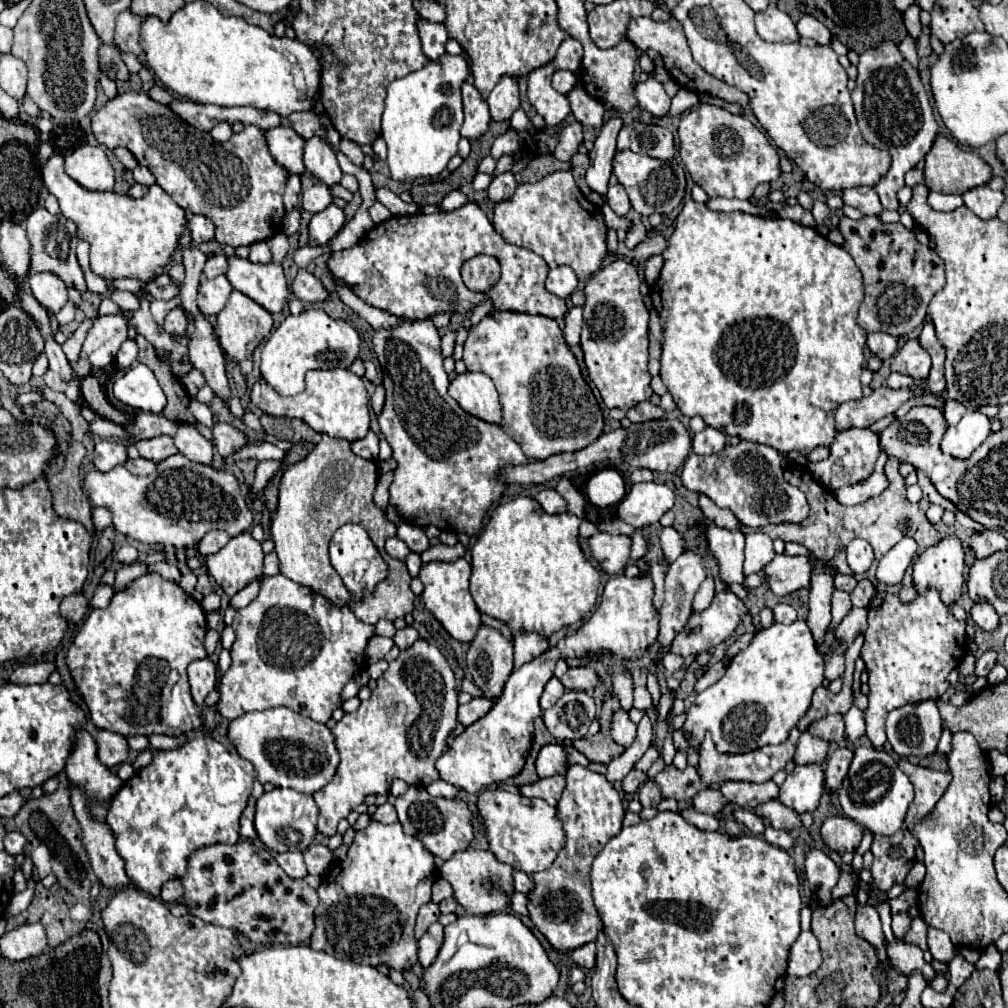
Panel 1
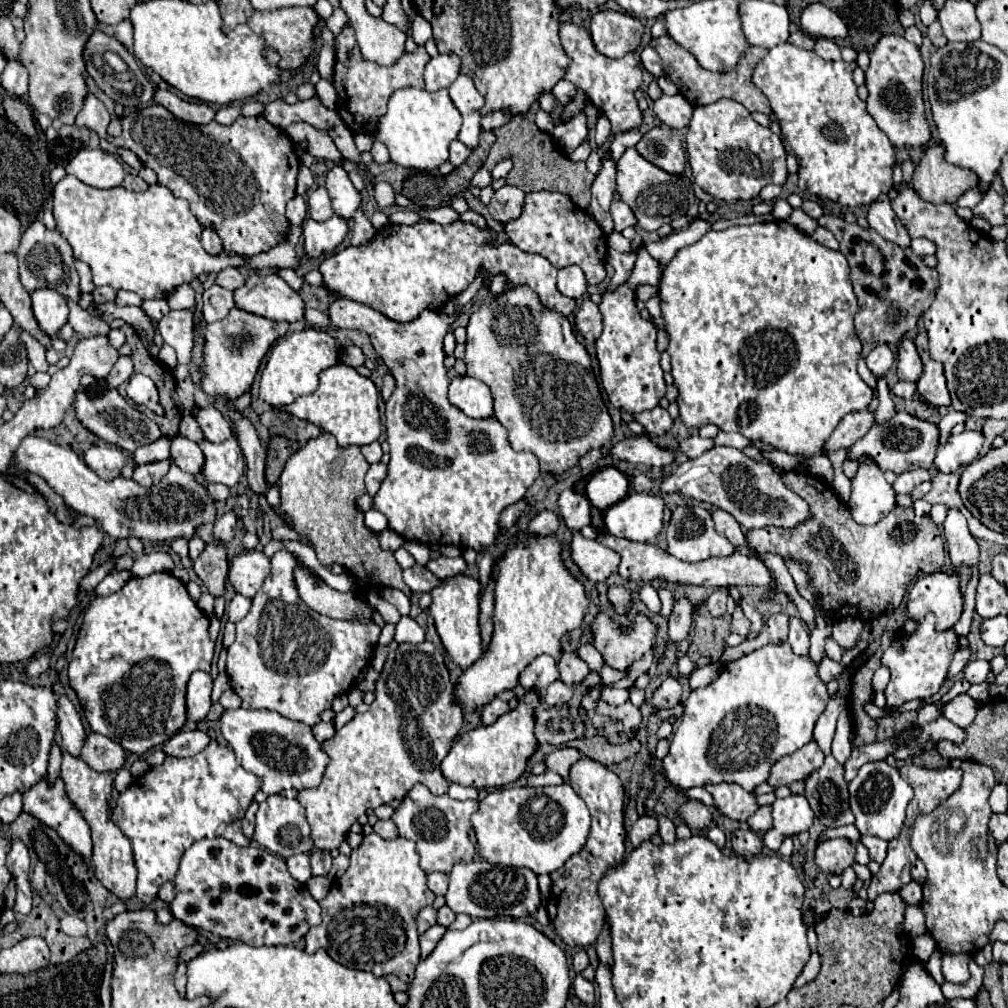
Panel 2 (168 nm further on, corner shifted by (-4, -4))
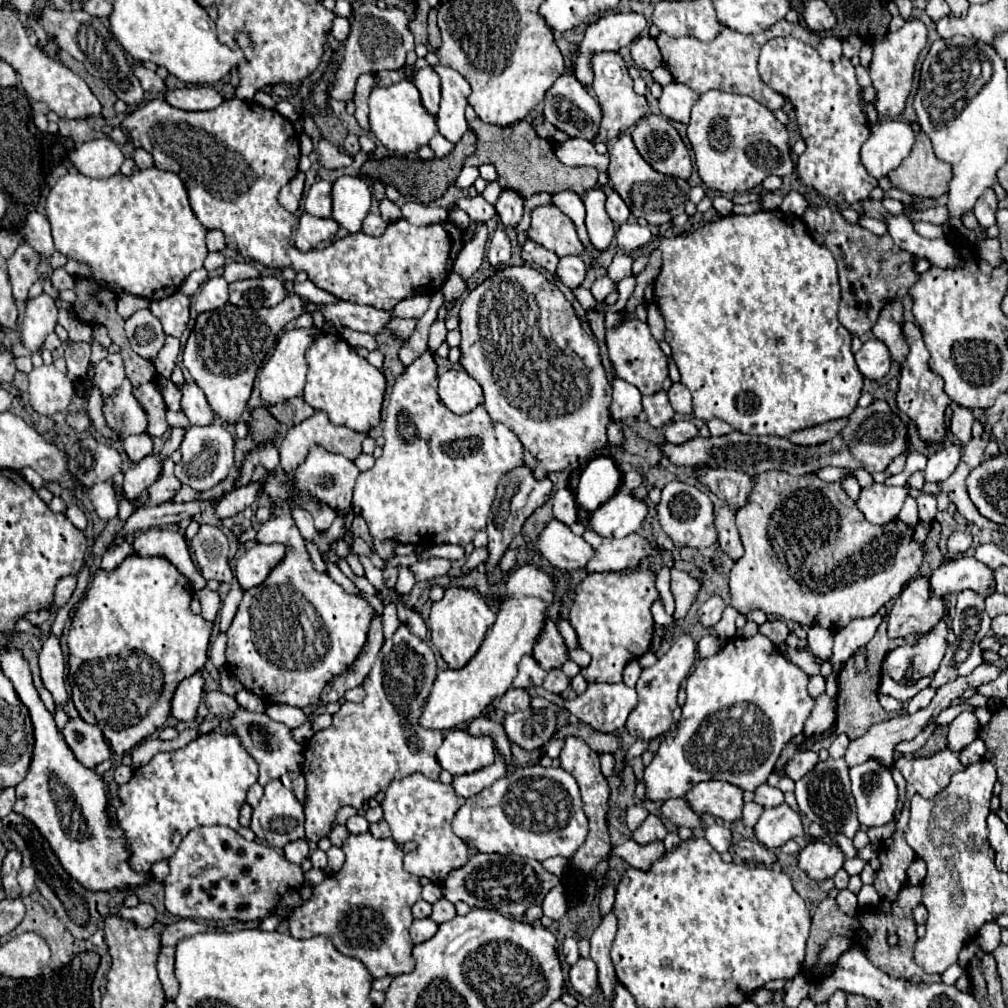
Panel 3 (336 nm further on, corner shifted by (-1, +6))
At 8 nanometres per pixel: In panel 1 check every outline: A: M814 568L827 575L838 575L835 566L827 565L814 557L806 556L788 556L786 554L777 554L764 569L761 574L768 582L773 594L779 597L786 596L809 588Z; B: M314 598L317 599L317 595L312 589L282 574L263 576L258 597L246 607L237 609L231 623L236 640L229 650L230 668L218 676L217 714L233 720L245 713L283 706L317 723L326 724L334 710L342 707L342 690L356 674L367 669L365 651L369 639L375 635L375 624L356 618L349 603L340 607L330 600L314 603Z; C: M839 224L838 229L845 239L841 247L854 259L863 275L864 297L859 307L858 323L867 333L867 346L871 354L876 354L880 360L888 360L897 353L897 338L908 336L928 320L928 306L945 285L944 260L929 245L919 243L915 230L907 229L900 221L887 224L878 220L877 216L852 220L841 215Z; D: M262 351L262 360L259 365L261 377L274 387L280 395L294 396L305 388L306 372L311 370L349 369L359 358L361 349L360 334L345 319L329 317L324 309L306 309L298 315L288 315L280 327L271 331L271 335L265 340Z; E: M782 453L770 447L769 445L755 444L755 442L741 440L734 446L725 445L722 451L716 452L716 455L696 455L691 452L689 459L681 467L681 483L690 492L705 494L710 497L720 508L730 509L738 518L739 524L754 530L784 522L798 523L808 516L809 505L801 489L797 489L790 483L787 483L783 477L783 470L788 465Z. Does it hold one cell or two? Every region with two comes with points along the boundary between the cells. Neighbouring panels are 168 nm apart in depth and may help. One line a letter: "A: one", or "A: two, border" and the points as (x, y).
A: one
B: one
C: two, border (867, 333), (883, 331), (892, 334), (896, 338)
D: one
E: one

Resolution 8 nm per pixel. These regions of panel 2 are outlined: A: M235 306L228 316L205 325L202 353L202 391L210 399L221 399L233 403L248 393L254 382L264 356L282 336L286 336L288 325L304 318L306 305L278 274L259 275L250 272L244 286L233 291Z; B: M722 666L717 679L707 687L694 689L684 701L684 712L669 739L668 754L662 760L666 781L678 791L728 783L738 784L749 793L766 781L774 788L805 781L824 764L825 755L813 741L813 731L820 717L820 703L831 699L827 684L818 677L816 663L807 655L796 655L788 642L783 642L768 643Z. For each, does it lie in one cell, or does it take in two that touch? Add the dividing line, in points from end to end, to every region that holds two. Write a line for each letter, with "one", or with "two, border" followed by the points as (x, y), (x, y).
A: two, border (234, 306), (272, 320), (285, 320), (288, 324)
B: two, border (812, 741), (810, 740), (789, 754), (782, 756), (770, 768), (767, 780)

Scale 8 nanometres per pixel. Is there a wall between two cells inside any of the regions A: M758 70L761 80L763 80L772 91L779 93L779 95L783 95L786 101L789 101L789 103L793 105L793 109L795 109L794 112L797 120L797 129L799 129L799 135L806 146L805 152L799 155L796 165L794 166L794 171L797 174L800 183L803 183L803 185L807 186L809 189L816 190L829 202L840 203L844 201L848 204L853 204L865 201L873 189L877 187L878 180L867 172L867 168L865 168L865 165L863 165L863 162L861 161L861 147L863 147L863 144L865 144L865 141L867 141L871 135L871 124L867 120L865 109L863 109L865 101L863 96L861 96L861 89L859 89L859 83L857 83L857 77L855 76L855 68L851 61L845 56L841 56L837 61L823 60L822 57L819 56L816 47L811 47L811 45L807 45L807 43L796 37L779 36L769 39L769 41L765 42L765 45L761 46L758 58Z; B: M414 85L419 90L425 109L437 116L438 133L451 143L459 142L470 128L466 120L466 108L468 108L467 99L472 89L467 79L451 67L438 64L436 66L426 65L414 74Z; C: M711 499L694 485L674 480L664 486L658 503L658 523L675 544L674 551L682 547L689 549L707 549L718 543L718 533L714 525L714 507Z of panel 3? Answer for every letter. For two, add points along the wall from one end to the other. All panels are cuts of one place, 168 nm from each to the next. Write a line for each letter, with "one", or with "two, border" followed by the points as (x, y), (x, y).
A: one
B: two, border (435, 66), (434, 68), (440, 76), (440, 100), (439, 108), (436, 112), (437, 115)
C: one

